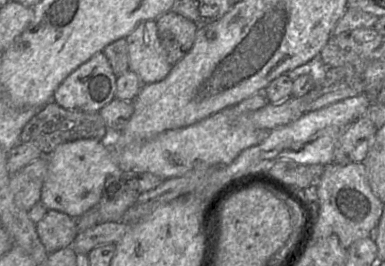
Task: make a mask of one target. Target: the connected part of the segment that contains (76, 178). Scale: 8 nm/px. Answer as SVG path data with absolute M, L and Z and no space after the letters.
M78 139L63 143L47 155L48 171L41 189L40 202L49 210L79 218L99 203L110 178L121 172L114 155L95 139Z

